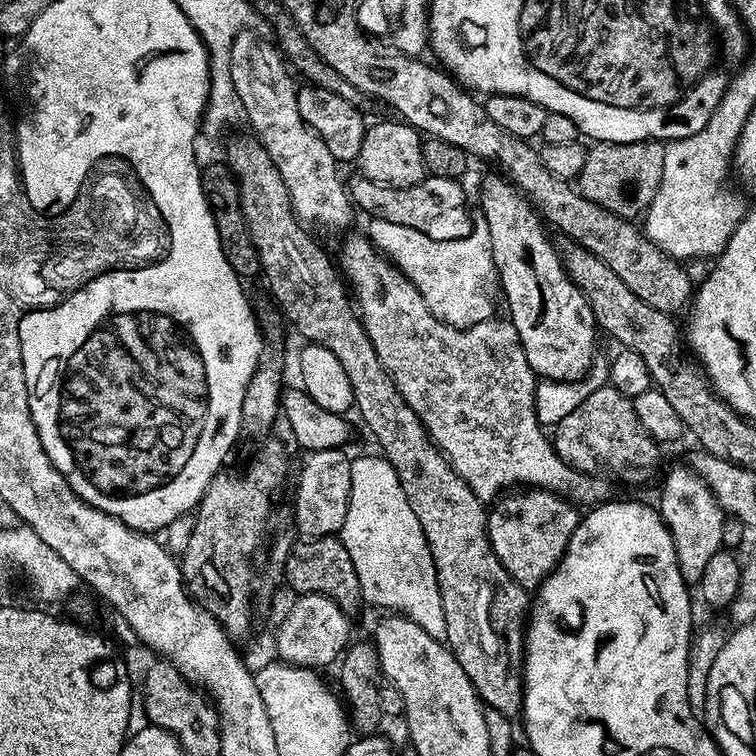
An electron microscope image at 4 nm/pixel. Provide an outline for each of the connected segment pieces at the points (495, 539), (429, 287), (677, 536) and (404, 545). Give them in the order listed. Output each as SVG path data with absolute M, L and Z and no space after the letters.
M544 488L516 490L491 505L488 512L490 546L494 554L501 556L502 566L506 566L509 574L523 588L535 590L559 566L581 519L581 509L563 496L547 492Z
M476 218L472 228L469 236L457 240L435 240L413 228L380 224L370 232L370 239L408 277L437 318L455 328L469 328L494 316L492 296L488 293L494 288L490 230L483 218Z
M688 466L669 470L664 489L660 492L658 511L672 535L678 570L682 570L684 583L689 586L699 585L709 559L724 548L722 526L726 513L720 509L704 479Z
M360 456L352 460L350 482L352 489L346 510L346 522L342 522L338 538L346 546L346 554L350 554L350 562L354 562L360 589L364 591L364 604L377 604L380 608L388 608L384 610L389 613L410 618L418 622L418 626L422 626L422 630L426 630L430 638L443 641L446 634L446 614L442 610L442 594L438 590L434 558L430 554L426 534L414 510L410 510L410 502L406 502L406 494L398 482L398 474L386 470L383 459Z

